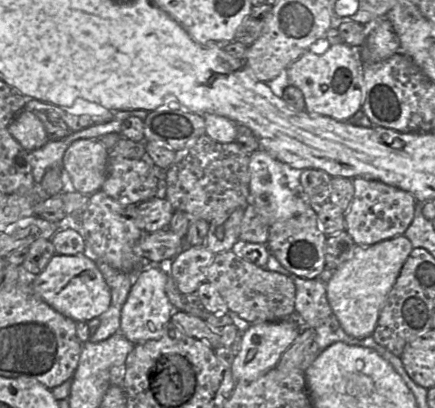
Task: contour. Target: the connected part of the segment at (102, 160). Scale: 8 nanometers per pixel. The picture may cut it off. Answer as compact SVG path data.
M79 139L65 151L62 168L68 174L74 190L91 196L99 191L107 176L109 150L92 139Z

